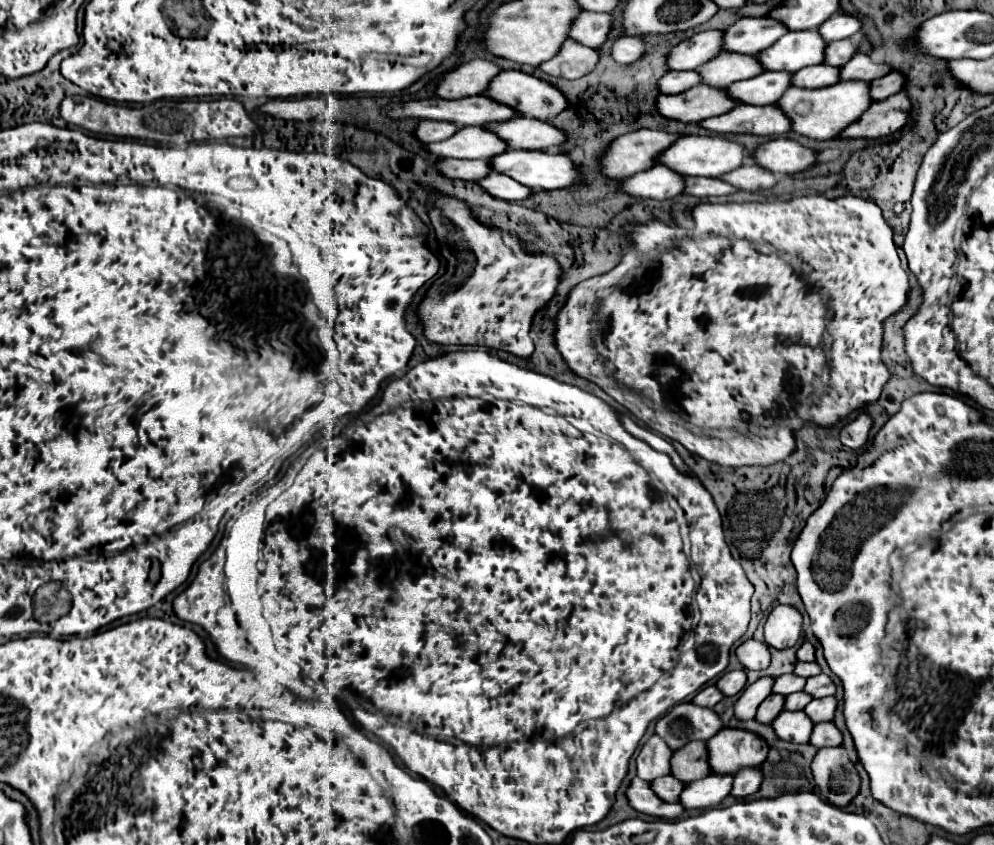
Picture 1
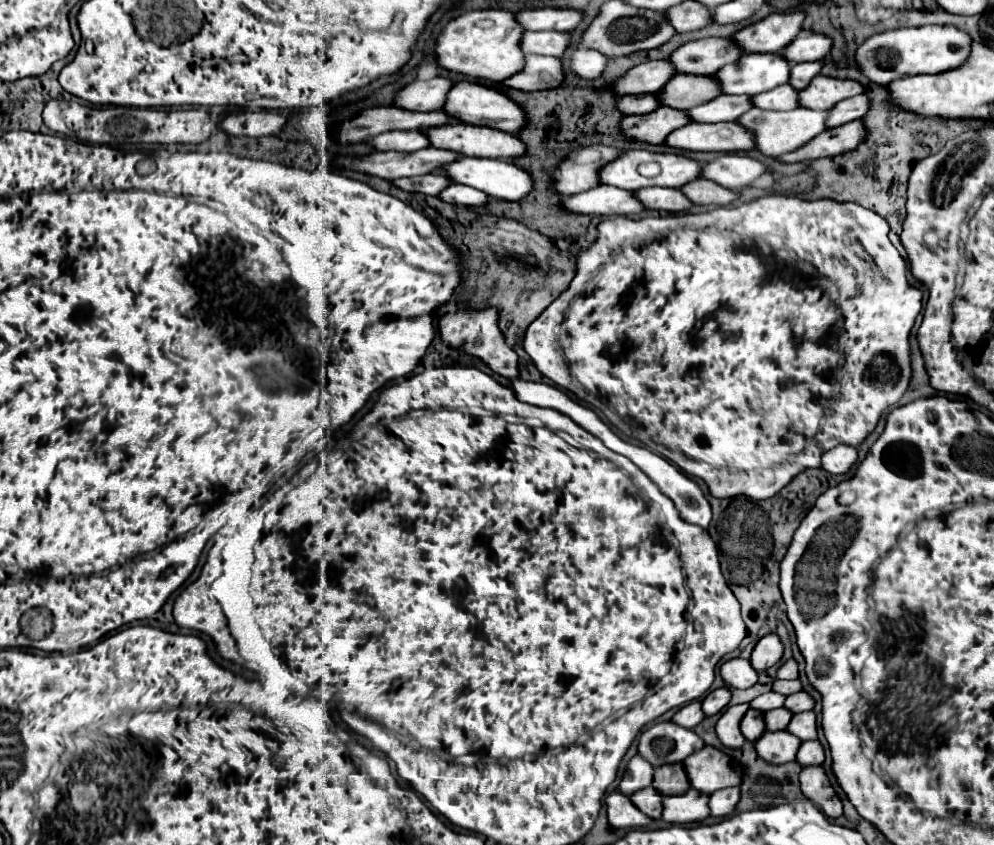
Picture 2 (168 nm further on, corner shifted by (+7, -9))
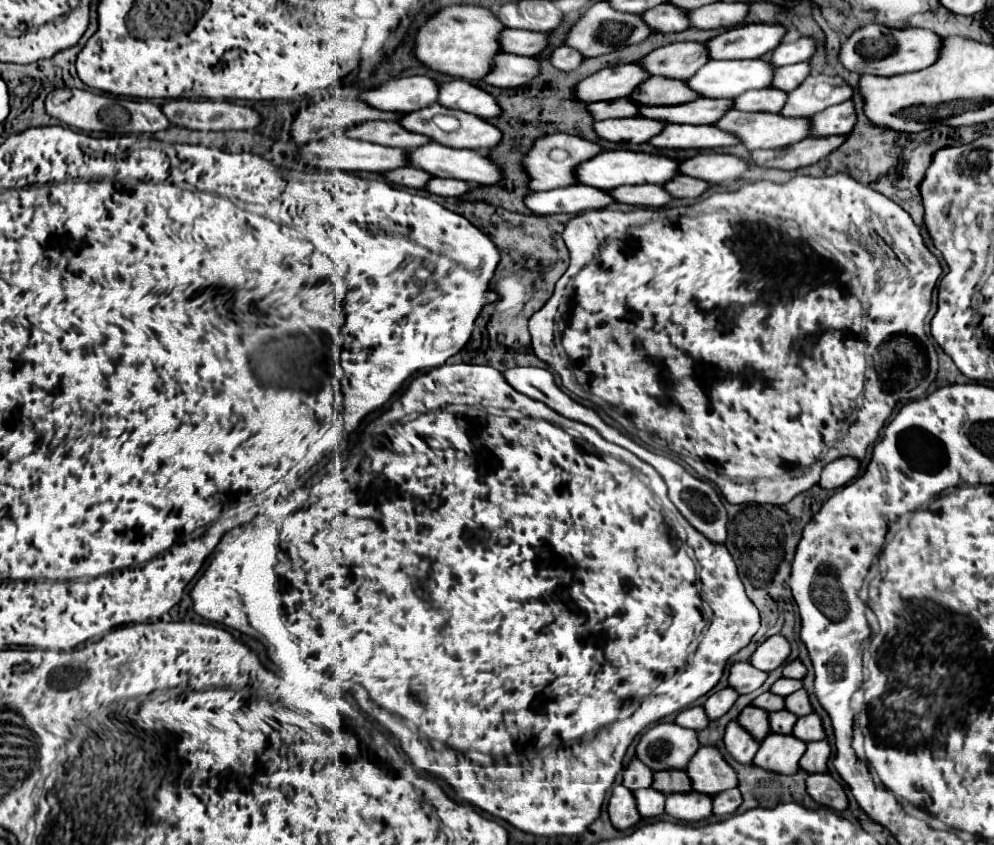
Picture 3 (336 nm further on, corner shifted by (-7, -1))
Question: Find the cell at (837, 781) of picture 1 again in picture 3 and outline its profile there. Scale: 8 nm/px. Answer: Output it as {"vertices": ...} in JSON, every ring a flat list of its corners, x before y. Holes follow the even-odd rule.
{"vertices":[[811,774,807,778,807,794,825,808,841,812,847,808,847,796,837,780,829,774]]}

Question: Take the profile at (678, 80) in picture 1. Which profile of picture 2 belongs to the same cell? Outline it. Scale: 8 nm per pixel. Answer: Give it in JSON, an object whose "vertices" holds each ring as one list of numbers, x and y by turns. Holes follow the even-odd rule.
{"vertices":[[629,94,629,96,623,96,619,100,619,108,629,116,629,114,647,114,647,112,653,112,659,108,659,96,657,94]]}

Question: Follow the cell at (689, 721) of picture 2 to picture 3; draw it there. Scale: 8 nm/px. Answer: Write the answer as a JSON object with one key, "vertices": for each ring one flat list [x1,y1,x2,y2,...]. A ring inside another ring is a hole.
{"vertices":[[693,706,687,710,681,710,675,718,675,724,683,726,683,728,693,728,693,730,703,730,707,728,709,720,705,716,705,710,701,706]]}

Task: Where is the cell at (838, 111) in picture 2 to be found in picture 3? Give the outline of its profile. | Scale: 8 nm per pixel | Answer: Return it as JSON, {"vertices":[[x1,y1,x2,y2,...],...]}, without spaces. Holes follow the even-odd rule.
{"vertices":[[841,102,831,108,825,108,823,112,809,118,809,136,813,138,825,138,825,136,845,136,855,126,855,110,853,102]]}

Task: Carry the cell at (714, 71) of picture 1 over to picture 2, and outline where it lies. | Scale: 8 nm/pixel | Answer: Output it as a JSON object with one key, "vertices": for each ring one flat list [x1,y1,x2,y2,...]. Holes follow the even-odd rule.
{"vertices":[[677,74,657,94,663,106,689,110,719,96,721,84,709,74]]}

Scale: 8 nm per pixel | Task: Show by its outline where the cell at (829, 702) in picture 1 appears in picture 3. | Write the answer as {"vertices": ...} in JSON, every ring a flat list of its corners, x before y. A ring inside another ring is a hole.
{"vertices":[[813,712,807,716,801,716,793,728,793,736,803,740,803,742,817,742,825,738,823,726,821,726,821,718]]}

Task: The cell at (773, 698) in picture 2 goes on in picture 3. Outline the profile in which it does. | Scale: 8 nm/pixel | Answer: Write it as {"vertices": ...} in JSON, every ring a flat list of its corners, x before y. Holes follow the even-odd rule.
{"vertices":[[765,692,761,696,757,696,751,704,755,704,757,708,765,710,765,712,775,712,775,710,783,710,783,698,775,696,771,692]]}

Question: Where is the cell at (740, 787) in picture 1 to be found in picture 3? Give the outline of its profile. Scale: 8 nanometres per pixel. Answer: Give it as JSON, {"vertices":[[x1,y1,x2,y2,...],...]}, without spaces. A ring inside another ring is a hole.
{"vertices":[[737,788,721,792,721,794,713,796,713,814,717,814,717,816,729,816,729,814,733,814,741,806,741,802,743,800,741,800]]}

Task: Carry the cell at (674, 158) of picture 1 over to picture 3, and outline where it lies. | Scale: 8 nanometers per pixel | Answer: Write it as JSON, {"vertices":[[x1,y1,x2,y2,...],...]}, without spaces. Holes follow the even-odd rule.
{"vertices":[[605,150,591,160,579,164,575,168,575,180,577,184,583,186,593,186,599,190,607,188,617,188,623,185,657,184,663,185,677,176,679,172,679,162,671,160,667,156,655,156,655,154,645,154,645,152,631,152,631,150]]}

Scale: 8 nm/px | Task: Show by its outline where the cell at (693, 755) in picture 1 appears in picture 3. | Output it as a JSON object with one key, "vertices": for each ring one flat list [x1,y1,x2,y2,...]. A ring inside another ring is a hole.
{"vertices":[[663,770,653,774,653,784,657,792,675,794,675,792,691,792,691,790,677,790,677,788,691,788,691,780,685,776,683,770]]}

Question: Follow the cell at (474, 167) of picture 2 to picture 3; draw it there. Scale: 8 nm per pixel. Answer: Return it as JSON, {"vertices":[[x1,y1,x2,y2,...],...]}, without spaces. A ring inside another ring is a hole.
{"vertices":[[427,142,407,150,407,162,437,178,459,178,473,186,501,180,497,164,475,150,455,150,437,142],[463,176,463,178,461,178]]}

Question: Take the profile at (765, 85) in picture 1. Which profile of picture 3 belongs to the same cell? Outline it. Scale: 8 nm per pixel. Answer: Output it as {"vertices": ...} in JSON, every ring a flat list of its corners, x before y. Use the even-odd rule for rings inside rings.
{"vertices":[[697,98,677,106,643,106,639,108,639,116,667,124,715,124,715,120,719,120,719,116,729,110,727,104,731,104,731,100]]}

